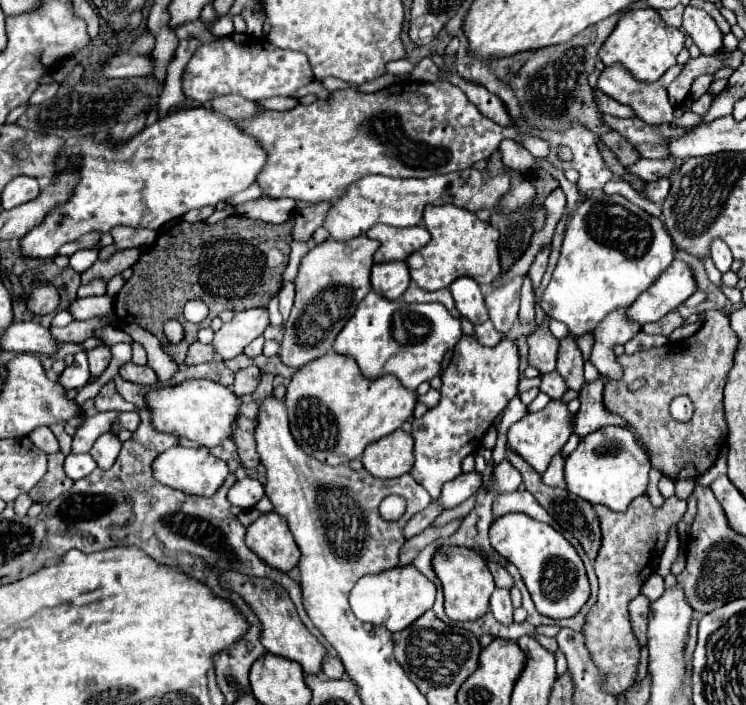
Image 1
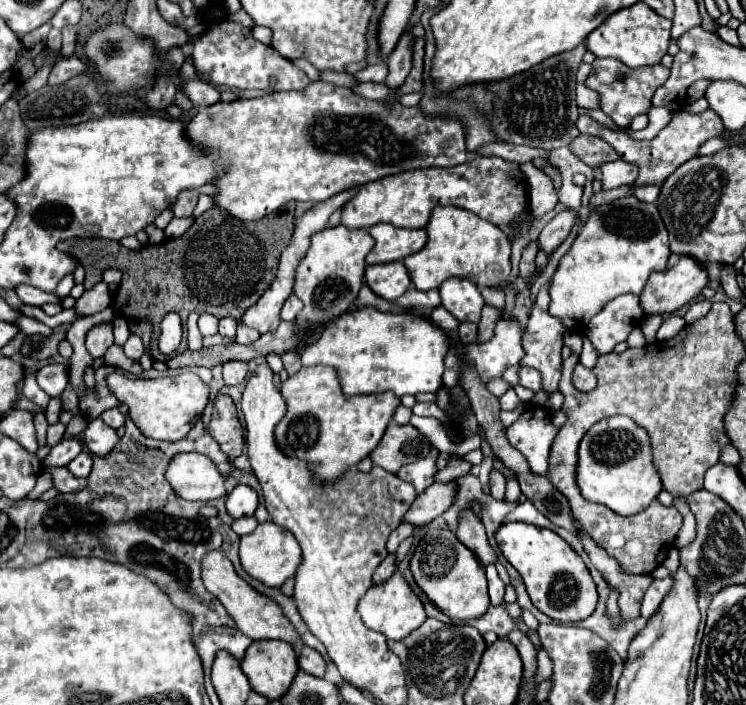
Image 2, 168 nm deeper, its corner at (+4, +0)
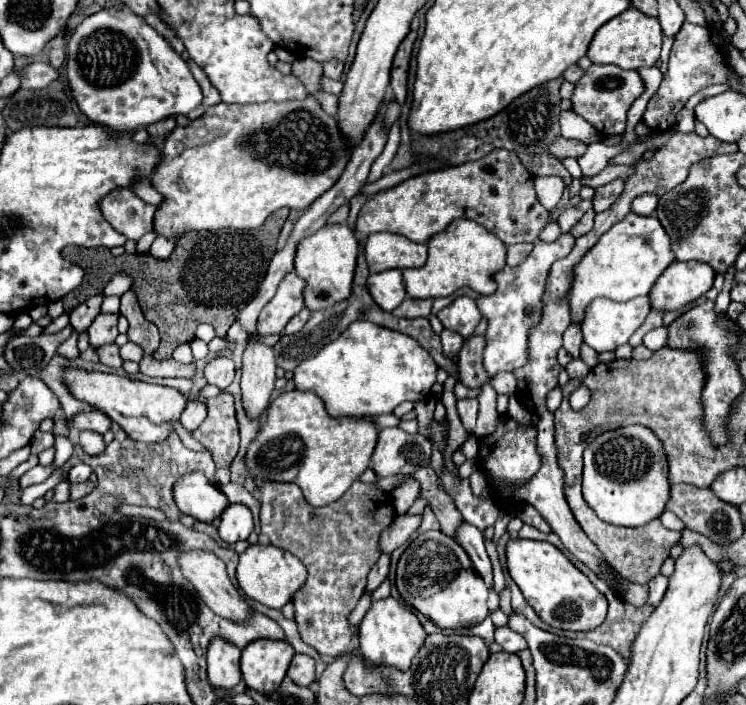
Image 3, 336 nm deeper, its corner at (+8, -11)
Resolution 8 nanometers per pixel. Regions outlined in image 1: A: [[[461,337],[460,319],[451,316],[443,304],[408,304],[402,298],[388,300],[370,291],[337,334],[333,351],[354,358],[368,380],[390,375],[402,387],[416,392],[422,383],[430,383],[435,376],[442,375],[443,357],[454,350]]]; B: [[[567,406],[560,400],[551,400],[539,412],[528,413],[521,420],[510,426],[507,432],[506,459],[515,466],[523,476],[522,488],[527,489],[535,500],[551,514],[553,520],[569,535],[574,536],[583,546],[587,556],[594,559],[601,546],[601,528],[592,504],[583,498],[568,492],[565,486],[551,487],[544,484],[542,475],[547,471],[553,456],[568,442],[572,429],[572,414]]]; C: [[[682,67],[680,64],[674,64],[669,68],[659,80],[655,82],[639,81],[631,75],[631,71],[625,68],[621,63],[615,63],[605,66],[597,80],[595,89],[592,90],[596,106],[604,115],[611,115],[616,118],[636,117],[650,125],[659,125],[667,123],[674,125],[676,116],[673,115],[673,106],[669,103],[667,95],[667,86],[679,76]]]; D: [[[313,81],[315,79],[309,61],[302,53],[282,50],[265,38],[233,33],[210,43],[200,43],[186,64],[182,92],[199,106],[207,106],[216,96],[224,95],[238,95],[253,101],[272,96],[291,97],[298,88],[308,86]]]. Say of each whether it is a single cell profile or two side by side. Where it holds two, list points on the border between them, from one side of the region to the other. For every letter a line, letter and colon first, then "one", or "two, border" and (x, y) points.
A: one
B: two, border (508, 442), (524, 459), (541, 475)
C: two, border (596, 88), (601, 89), (626, 105), (635, 116)
D: one

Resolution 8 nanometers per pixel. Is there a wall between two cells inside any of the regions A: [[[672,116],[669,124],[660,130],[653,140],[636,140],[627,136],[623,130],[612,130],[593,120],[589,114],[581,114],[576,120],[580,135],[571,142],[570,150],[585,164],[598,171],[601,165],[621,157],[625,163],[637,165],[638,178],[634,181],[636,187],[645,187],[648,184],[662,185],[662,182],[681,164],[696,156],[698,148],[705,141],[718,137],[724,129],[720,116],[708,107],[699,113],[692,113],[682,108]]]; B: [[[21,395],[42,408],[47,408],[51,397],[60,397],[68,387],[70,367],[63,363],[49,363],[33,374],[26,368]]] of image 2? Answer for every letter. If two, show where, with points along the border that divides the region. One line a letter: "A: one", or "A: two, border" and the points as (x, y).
A: two, border (580, 134), (596, 135), (604, 139), (619, 156)
B: two, border (35, 374), (36, 383), (50, 397)

